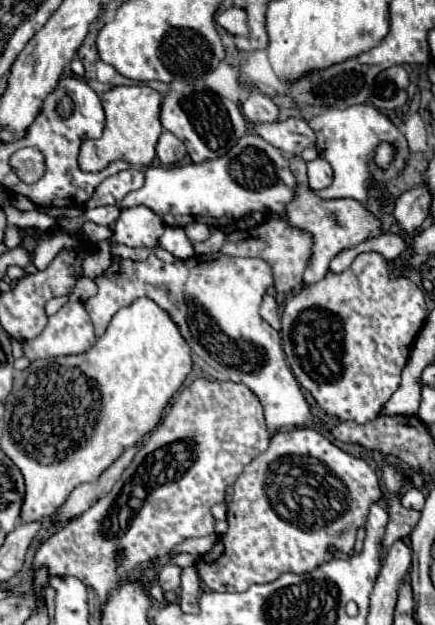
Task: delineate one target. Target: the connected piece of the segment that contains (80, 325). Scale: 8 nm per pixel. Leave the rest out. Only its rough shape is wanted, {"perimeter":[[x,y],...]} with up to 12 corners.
{"perimeter":[[66,302],[22,342],[28,360],[82,354],[96,334],[82,302]]}

